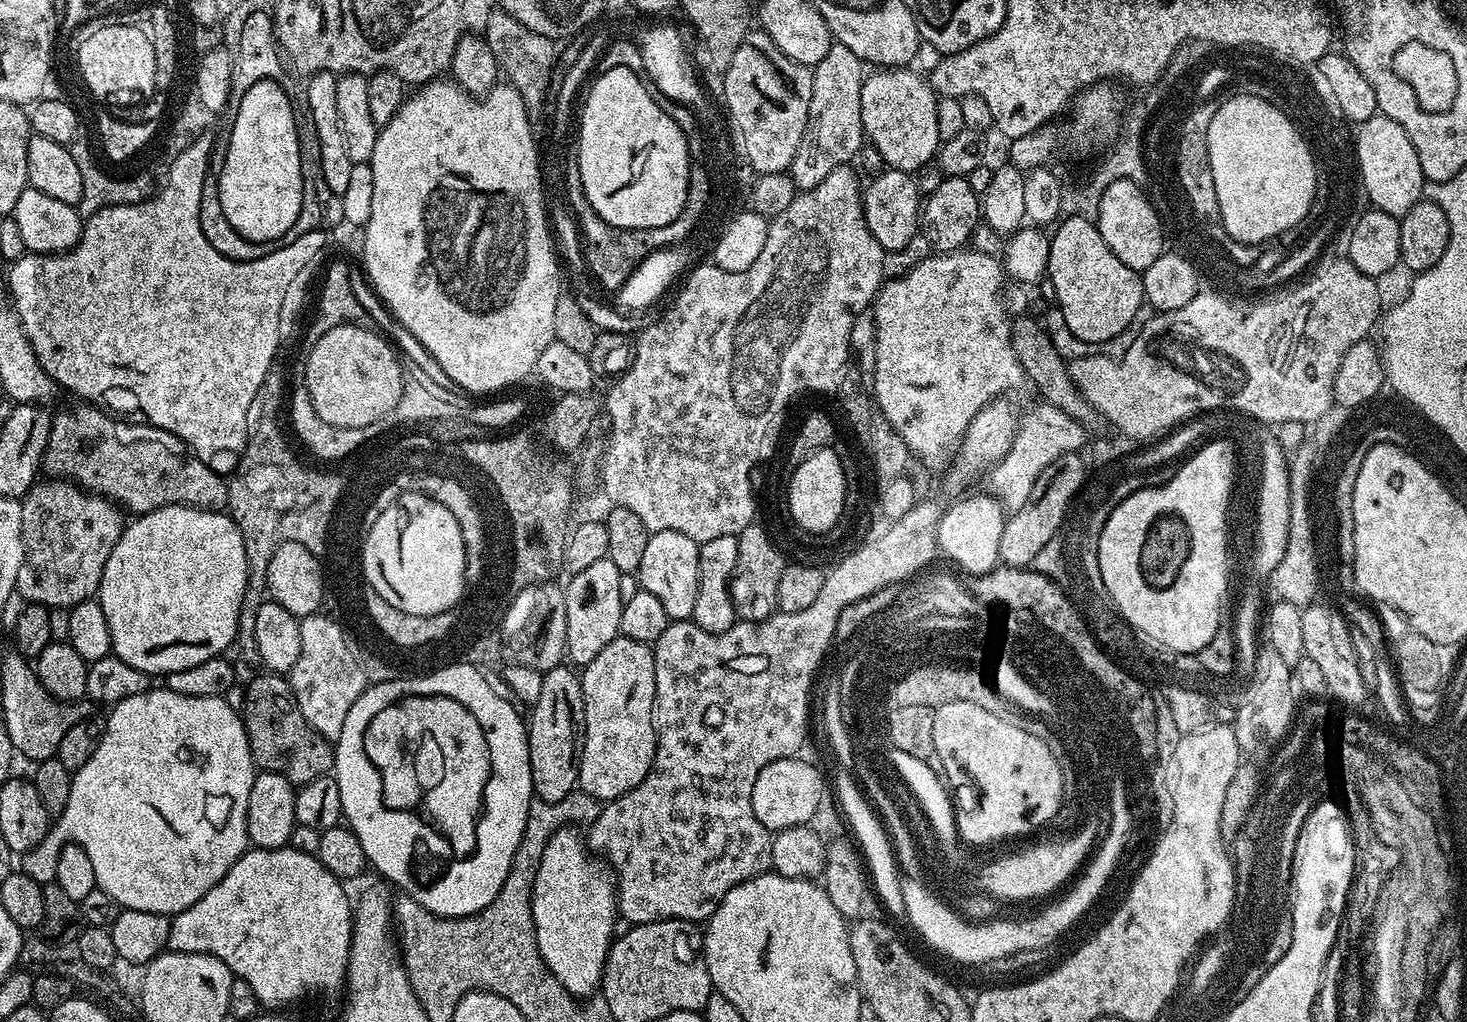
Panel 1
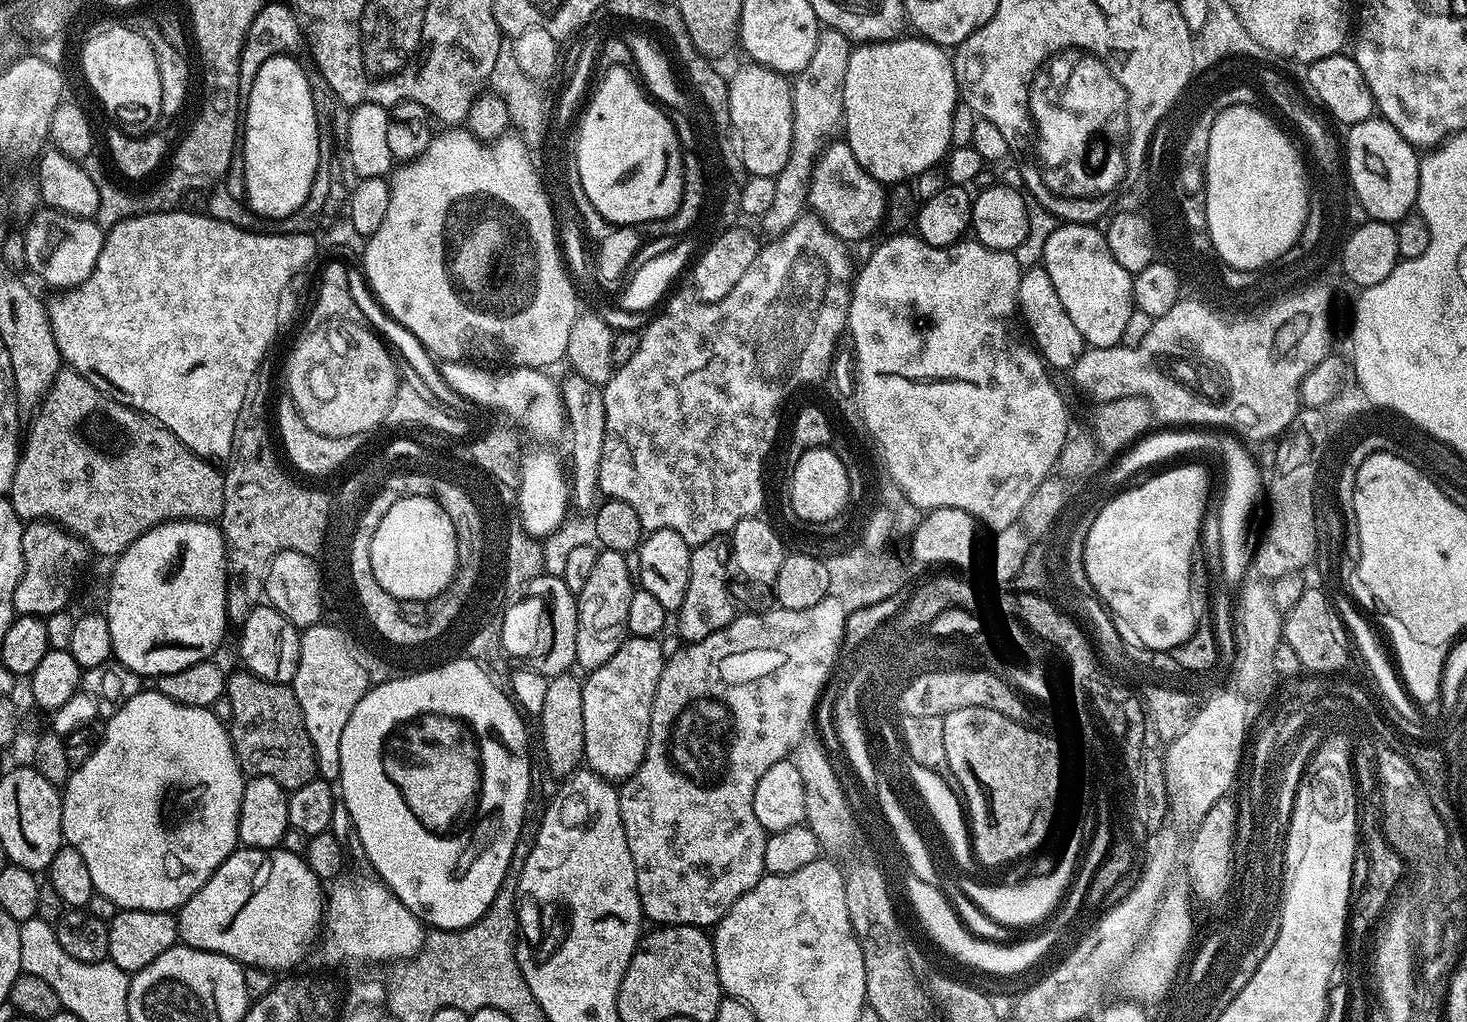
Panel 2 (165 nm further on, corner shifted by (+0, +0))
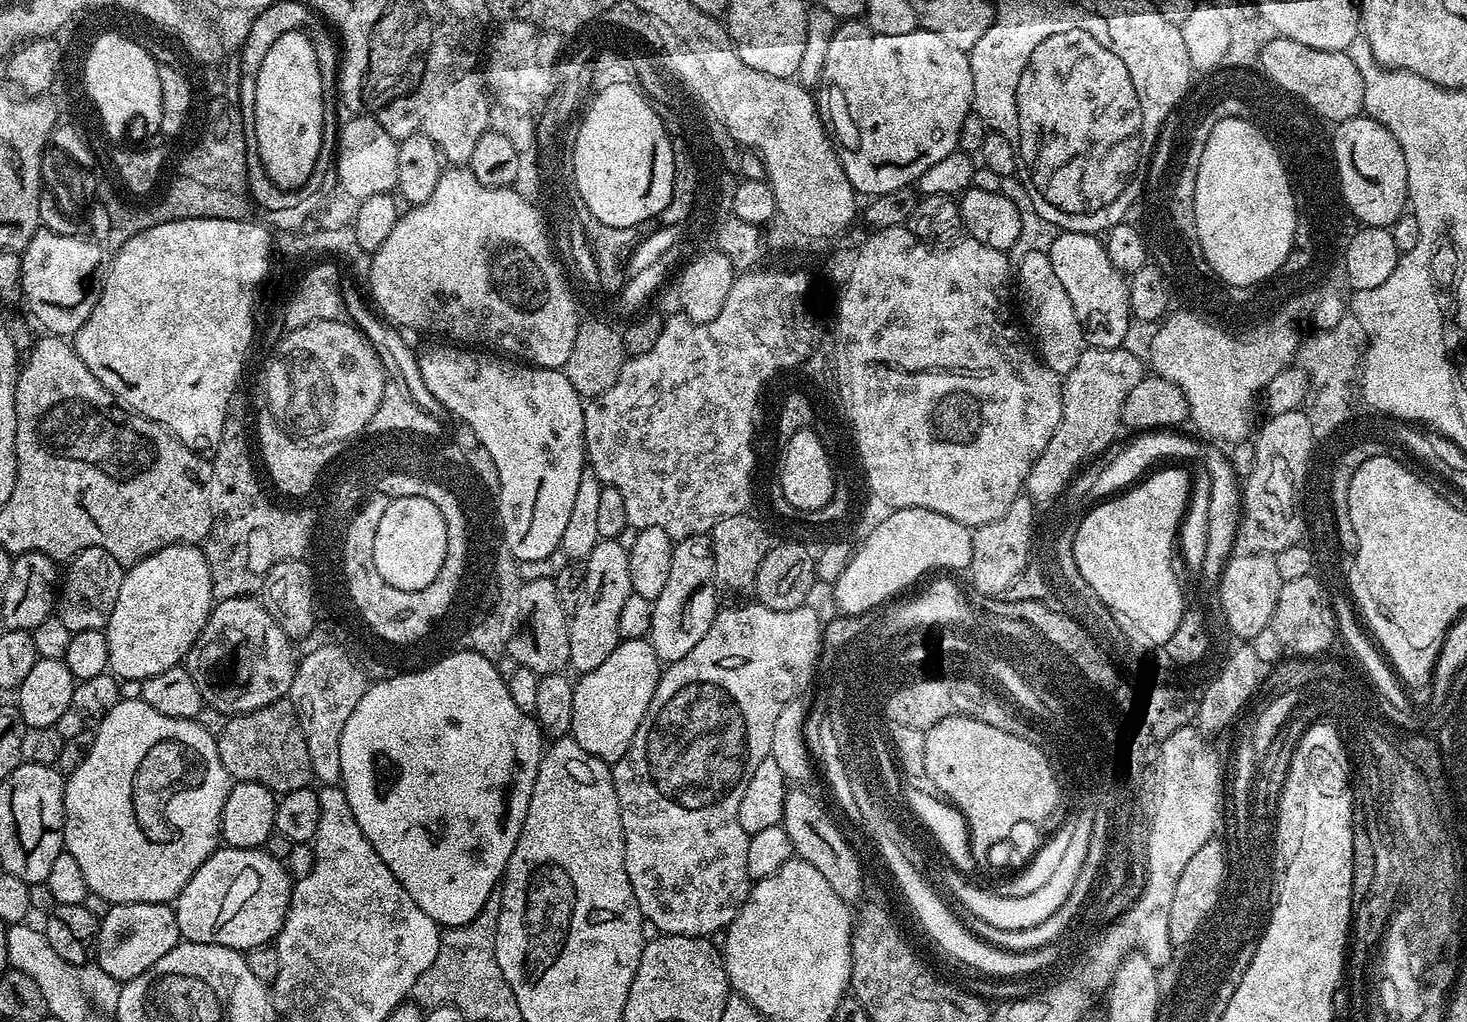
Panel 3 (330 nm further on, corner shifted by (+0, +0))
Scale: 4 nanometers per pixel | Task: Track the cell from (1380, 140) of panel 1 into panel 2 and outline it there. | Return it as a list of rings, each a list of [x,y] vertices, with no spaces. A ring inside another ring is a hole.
[[[1379,118],[1375,123],[1355,124],[1348,152],[1352,157],[1353,188],[1371,219],[1399,222],[1417,207],[1421,157],[1388,120]]]

